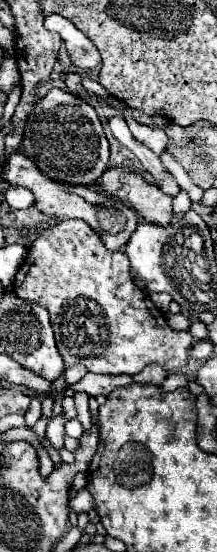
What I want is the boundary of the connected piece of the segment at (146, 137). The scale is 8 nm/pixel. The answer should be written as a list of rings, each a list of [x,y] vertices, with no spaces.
[[[129,108],[123,110],[123,116],[129,124],[129,130],[133,134],[135,140],[139,140],[141,144],[145,144],[149,150],[153,150],[157,156],[161,156],[161,152],[167,148],[167,134],[165,130],[155,130],[155,128],[149,128],[149,126],[141,126],[133,120],[133,116],[129,114]]]

